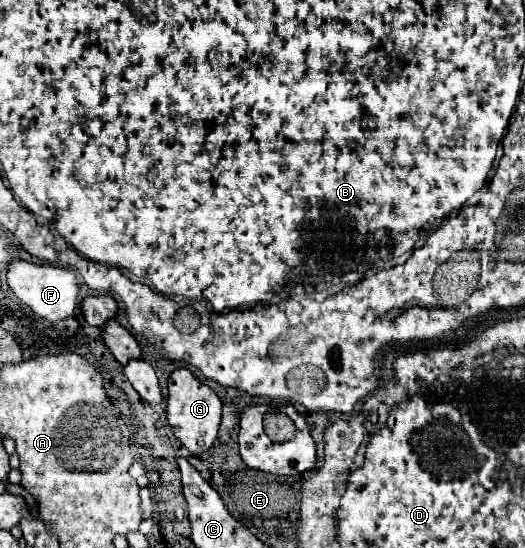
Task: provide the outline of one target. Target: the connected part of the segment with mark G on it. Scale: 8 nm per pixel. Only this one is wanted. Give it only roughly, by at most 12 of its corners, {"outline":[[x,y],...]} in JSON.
{"outline":[[188,368],[168,376],[168,424],[202,454],[220,426],[220,398]]}

